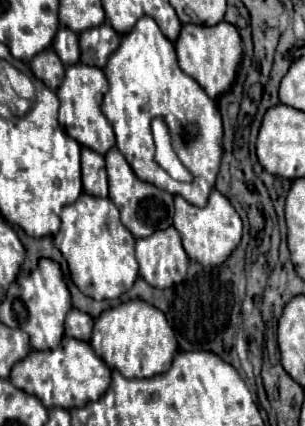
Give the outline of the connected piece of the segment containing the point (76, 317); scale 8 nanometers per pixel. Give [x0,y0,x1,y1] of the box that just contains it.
[65,307,93,341]

